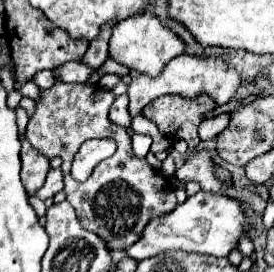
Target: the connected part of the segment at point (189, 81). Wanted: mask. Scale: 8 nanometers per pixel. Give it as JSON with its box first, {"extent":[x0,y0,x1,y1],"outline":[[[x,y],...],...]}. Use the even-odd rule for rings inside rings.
{"extent":[129,55,241,115],"outline":[[[179,55],[173,61],[169,61],[169,65],[163,69],[163,73],[159,77],[149,77],[149,75],[137,75],[129,89],[129,113],[141,115],[143,107],[163,95],[181,95],[187,99],[193,99],[197,95],[209,95],[217,105],[225,105],[241,87],[241,77],[235,71],[235,67],[225,61],[223,57],[207,57],[207,55]]]}

